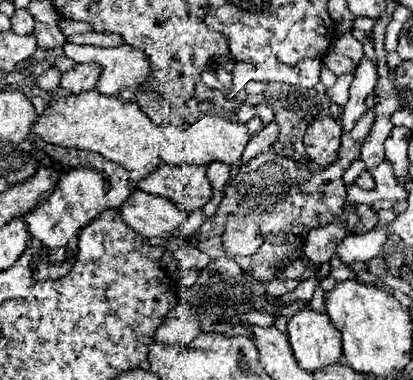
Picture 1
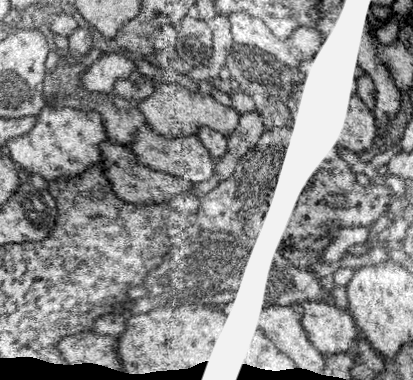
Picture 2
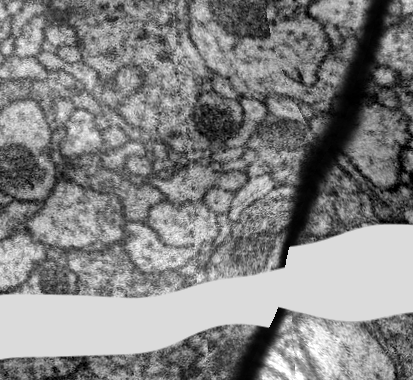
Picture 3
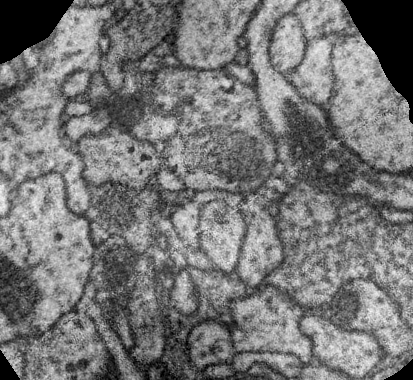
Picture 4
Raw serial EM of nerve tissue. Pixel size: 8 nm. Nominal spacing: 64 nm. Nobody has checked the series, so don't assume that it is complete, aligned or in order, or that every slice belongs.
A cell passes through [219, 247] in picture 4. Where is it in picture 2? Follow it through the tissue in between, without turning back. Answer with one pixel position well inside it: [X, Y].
[190, 159]

